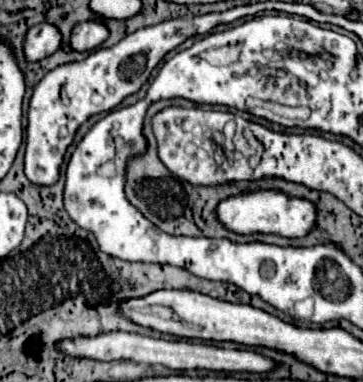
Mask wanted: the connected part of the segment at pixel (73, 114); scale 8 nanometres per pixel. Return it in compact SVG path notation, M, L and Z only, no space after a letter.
M167 20L141 28L111 48L95 50L81 62L63 64L45 74L33 90L25 128L25 175L33 184L51 186L59 180L63 156L79 126L93 114L113 110L149 80L151 70L165 58L165 54L185 40L185 36L175 34L179 24L183 24L183 20Z

